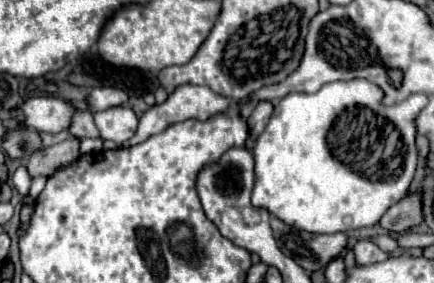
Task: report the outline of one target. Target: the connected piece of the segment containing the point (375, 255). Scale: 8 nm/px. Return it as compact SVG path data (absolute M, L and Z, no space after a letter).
M358 241L354 247L352 247L354 255L356 255L356 265L370 265L370 263L376 263L376 261L384 261L392 255L384 253L376 243L372 241Z

